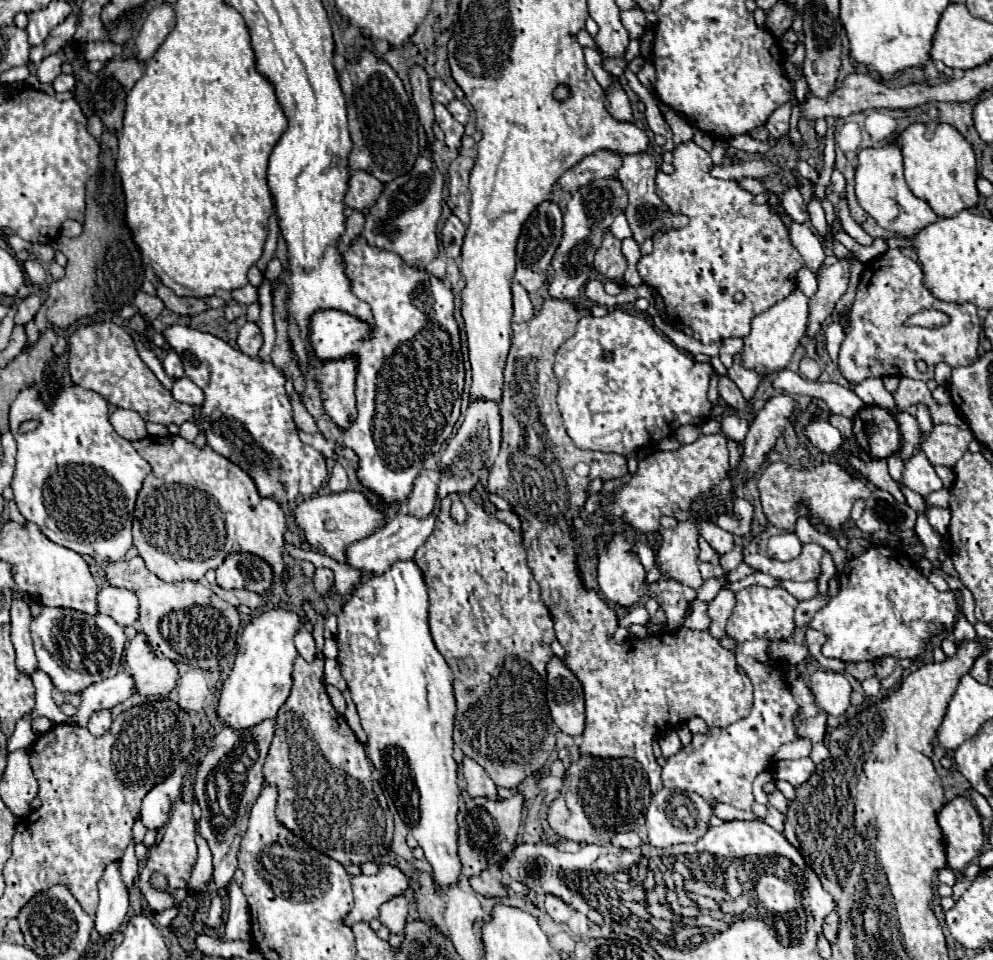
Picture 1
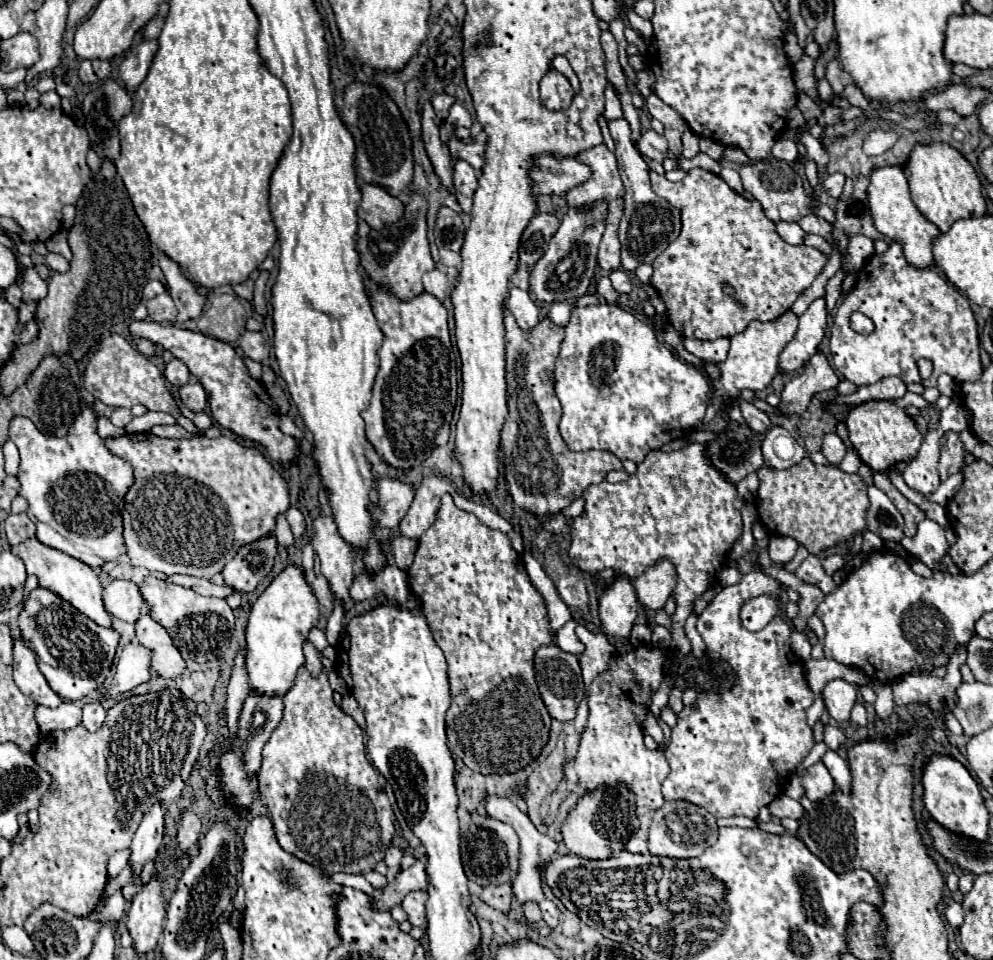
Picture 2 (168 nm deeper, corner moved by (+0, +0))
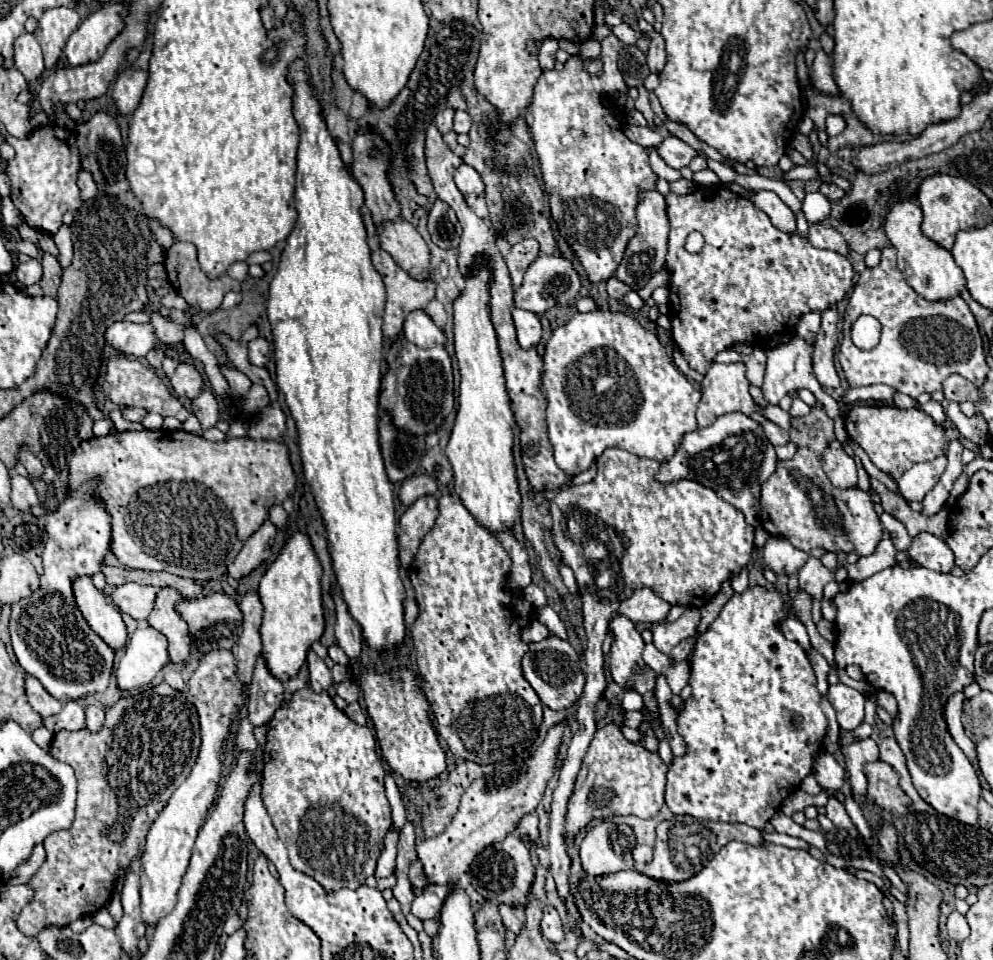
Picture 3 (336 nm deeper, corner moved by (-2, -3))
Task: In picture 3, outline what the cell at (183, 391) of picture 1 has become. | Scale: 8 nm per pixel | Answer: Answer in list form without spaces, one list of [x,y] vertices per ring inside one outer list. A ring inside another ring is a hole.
[[[204,390],[198,398],[192,400],[192,414],[200,420],[204,430],[216,426],[216,422],[220,418],[220,408],[218,408],[216,396],[212,392]]]

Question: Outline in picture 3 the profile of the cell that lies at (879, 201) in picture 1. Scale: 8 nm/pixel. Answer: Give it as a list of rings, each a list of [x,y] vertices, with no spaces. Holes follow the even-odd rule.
[[[902,200],[894,204],[886,218],[886,236],[898,250],[898,268],[904,280],[914,288],[914,292],[918,292],[918,296],[932,302],[960,296],[966,290],[966,278],[962,276],[962,270],[956,266],[948,250],[940,248],[922,234],[920,224],[922,224],[922,210],[920,206],[912,204],[912,200]]]

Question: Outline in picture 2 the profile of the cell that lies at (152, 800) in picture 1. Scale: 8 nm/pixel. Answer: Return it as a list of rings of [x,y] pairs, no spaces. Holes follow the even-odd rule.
[[[152,805],[152,809],[142,817],[140,827],[132,839],[132,857],[130,863],[134,865],[134,881],[130,885],[126,885],[124,891],[124,899],[130,901],[134,897],[134,893],[138,891],[138,877],[142,873],[142,867],[148,859],[156,857],[158,847],[162,845],[162,837],[164,837],[164,807],[162,805]]]

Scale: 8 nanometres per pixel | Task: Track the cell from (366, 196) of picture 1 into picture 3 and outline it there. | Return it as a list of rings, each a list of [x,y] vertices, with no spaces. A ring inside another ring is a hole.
[[[384,222],[378,232],[380,248],[416,280],[430,280],[430,250],[418,230],[406,222]]]

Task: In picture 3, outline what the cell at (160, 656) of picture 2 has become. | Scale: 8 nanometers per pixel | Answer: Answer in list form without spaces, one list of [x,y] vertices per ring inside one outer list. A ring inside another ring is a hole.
[[[162,588],[156,596],[156,606],[148,618],[148,624],[160,630],[168,638],[168,652],[172,662],[186,662],[190,654],[190,634],[176,606],[186,600],[176,588]]]

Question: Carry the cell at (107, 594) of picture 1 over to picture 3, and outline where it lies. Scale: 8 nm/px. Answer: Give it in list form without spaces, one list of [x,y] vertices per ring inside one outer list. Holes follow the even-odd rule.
[[[128,582],[124,586],[118,586],[112,594],[116,606],[120,612],[132,616],[134,620],[148,620],[152,608],[154,608],[154,598],[156,598],[158,588],[154,586],[142,586],[136,582]]]

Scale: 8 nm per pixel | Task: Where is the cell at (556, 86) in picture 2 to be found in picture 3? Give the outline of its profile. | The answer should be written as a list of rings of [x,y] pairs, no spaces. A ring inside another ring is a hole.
[[[608,34],[600,40],[602,52],[598,58],[582,58],[582,56],[570,56],[562,70],[546,70],[538,78],[534,86],[534,96],[530,104],[532,112],[532,138],[534,138],[534,150],[540,160],[542,168],[542,180],[544,190],[550,196],[550,210],[552,218],[558,224],[560,236],[566,240],[566,244],[572,248],[574,256],[582,264],[586,276],[590,282],[606,282],[614,276],[622,252],[626,250],[626,244],[630,242],[630,236],[638,230],[634,208],[638,206],[638,192],[656,190],[658,176],[652,172],[648,164],[648,152],[644,146],[632,142],[624,134],[624,122],[614,96],[628,92],[628,86],[622,80],[622,74],[616,66],[618,60],[618,46],[620,40],[614,34]],[[600,60],[602,62],[602,74],[592,76],[584,68],[586,62]]]

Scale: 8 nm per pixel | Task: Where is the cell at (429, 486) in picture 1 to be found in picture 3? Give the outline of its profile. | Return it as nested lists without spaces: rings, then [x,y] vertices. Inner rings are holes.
[[[434,496],[418,498],[400,516],[398,548],[400,548],[400,564],[404,568],[408,568],[410,562],[414,560],[418,546],[420,546],[424,534],[434,526],[436,516],[438,516],[438,502]]]

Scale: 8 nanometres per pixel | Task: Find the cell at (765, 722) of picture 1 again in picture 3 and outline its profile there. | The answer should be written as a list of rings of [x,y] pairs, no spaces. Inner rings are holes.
[[[756,586],[756,588],[748,588],[744,594],[734,594],[722,608],[718,618],[710,624],[710,628],[696,638],[694,654],[690,658],[690,680],[688,680],[692,694],[684,704],[684,712],[678,716],[678,732],[686,740],[688,752],[682,758],[674,758],[666,782],[666,804],[674,814],[688,814],[698,820],[714,820],[714,822],[742,822],[762,830],[764,824],[778,812],[782,800],[790,792],[794,792],[800,786],[800,782],[812,772],[814,758],[824,748],[828,720],[820,708],[820,692],[816,688],[814,668],[804,648],[798,642],[790,642],[784,638],[782,630],[776,626],[780,618],[784,618],[784,598],[780,596],[780,592]]]

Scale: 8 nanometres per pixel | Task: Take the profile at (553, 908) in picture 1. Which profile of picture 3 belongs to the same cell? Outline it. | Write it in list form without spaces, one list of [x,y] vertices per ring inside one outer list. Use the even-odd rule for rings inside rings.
[[[552,906],[544,908],[544,916],[542,916],[542,922],[540,922],[540,932],[546,940],[550,940],[554,944],[564,940],[564,924],[562,924],[556,908],[552,908]]]

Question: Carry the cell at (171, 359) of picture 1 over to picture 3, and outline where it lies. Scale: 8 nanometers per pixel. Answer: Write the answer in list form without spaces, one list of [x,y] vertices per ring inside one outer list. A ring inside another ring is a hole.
[[[188,362],[178,364],[178,368],[176,368],[174,376],[170,378],[170,382],[172,382],[172,386],[174,386],[176,396],[188,398],[188,400],[200,396],[202,388],[204,388],[204,378],[202,378],[202,374],[198,372],[198,368],[196,368],[194,364],[188,364]]]

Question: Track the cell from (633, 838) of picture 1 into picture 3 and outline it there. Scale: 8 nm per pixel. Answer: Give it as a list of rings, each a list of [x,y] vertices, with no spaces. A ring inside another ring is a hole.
[[[636,846],[632,854],[636,860],[636,870],[642,870],[652,860],[652,848],[650,846]]]

